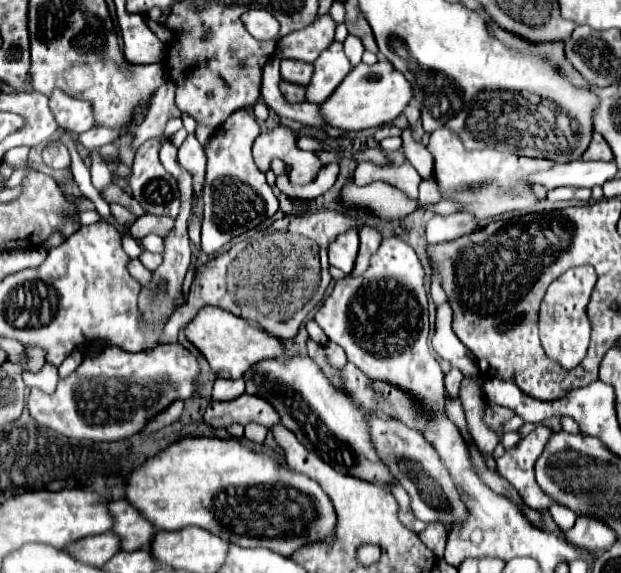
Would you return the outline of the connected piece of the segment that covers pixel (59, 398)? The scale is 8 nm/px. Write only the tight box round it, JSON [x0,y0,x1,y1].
[30,343,200,441]

